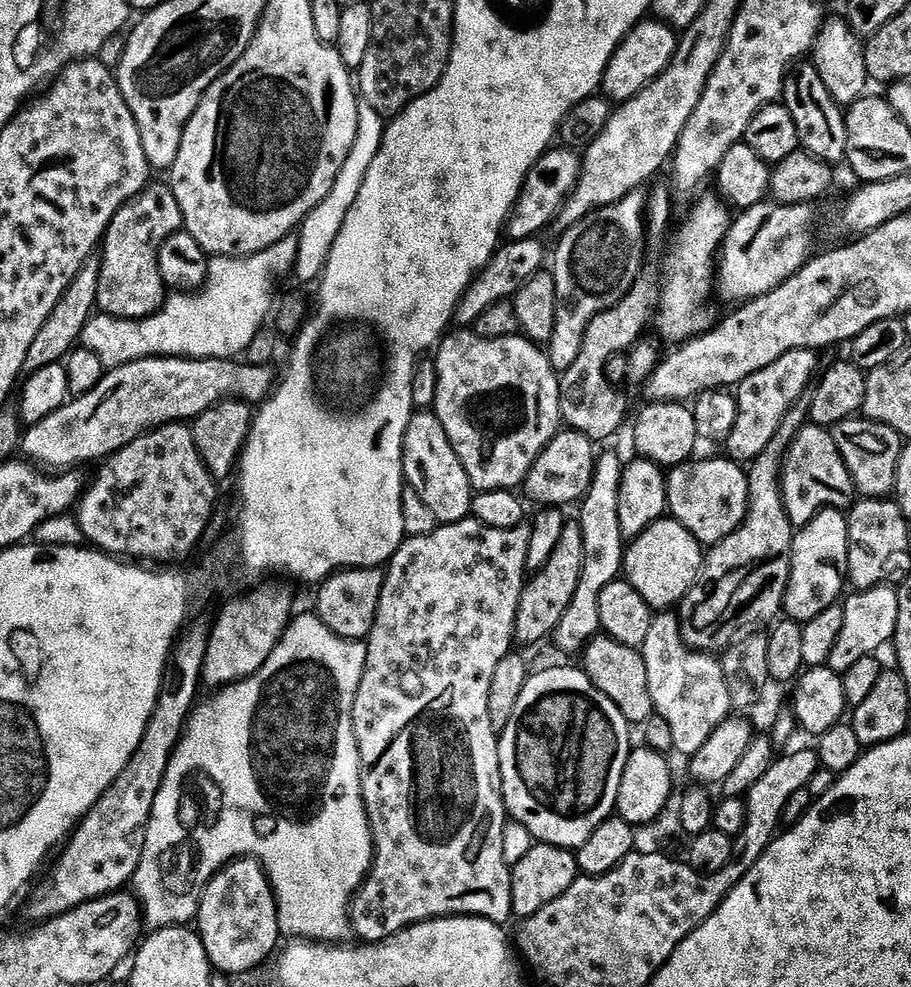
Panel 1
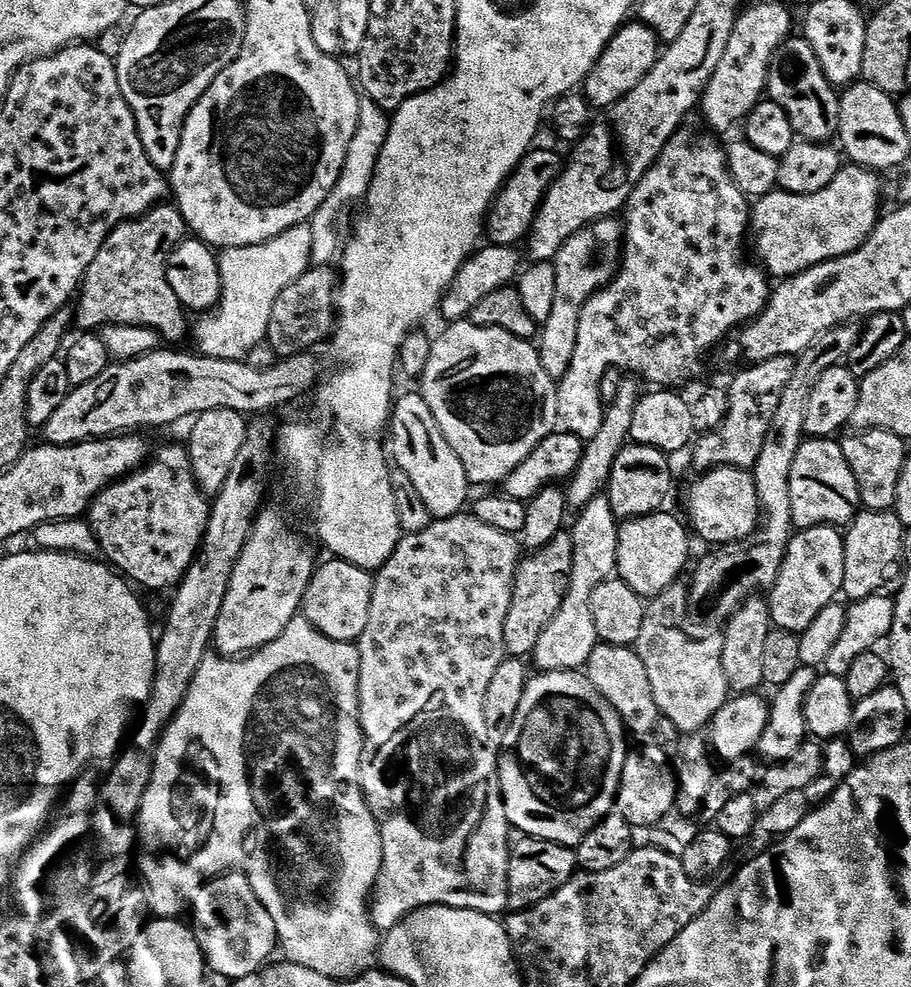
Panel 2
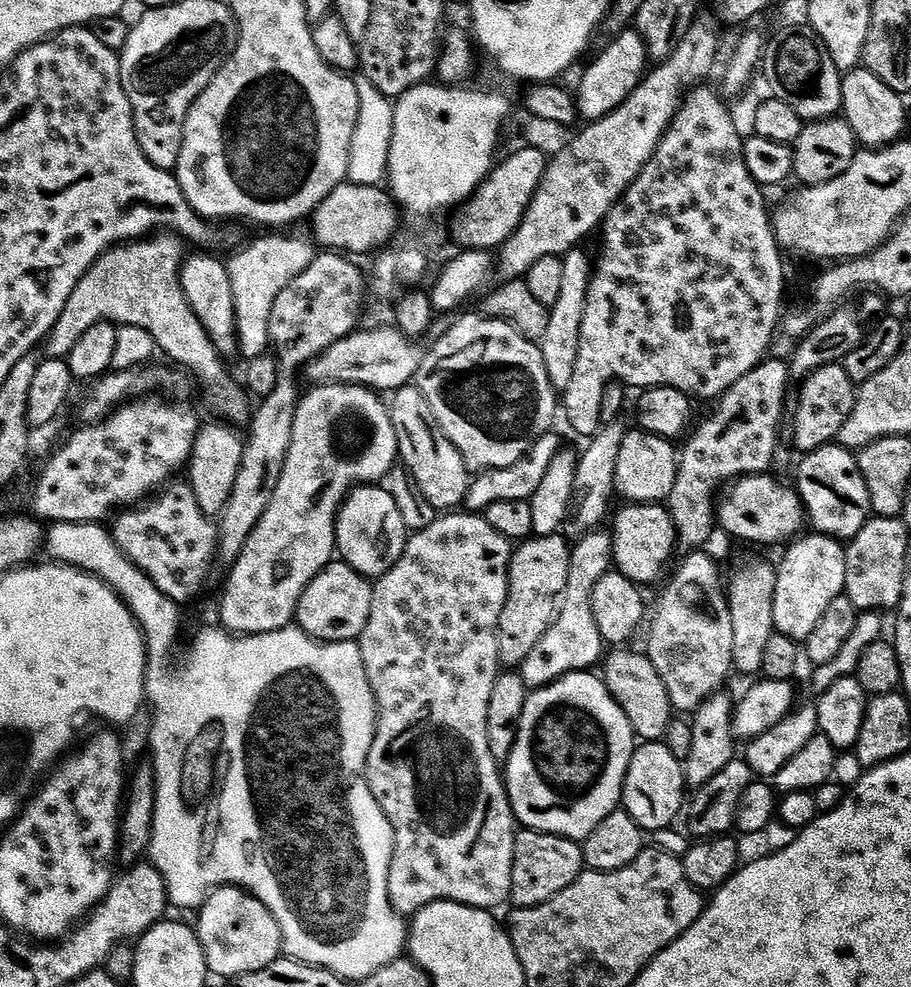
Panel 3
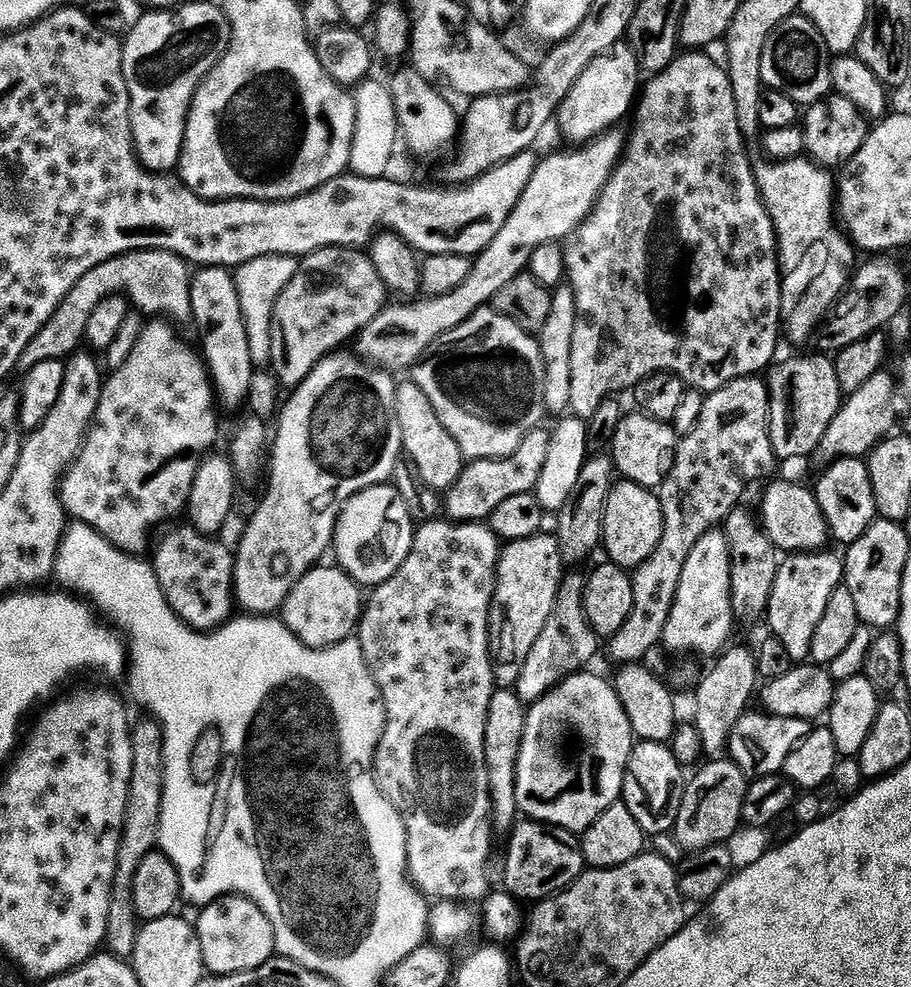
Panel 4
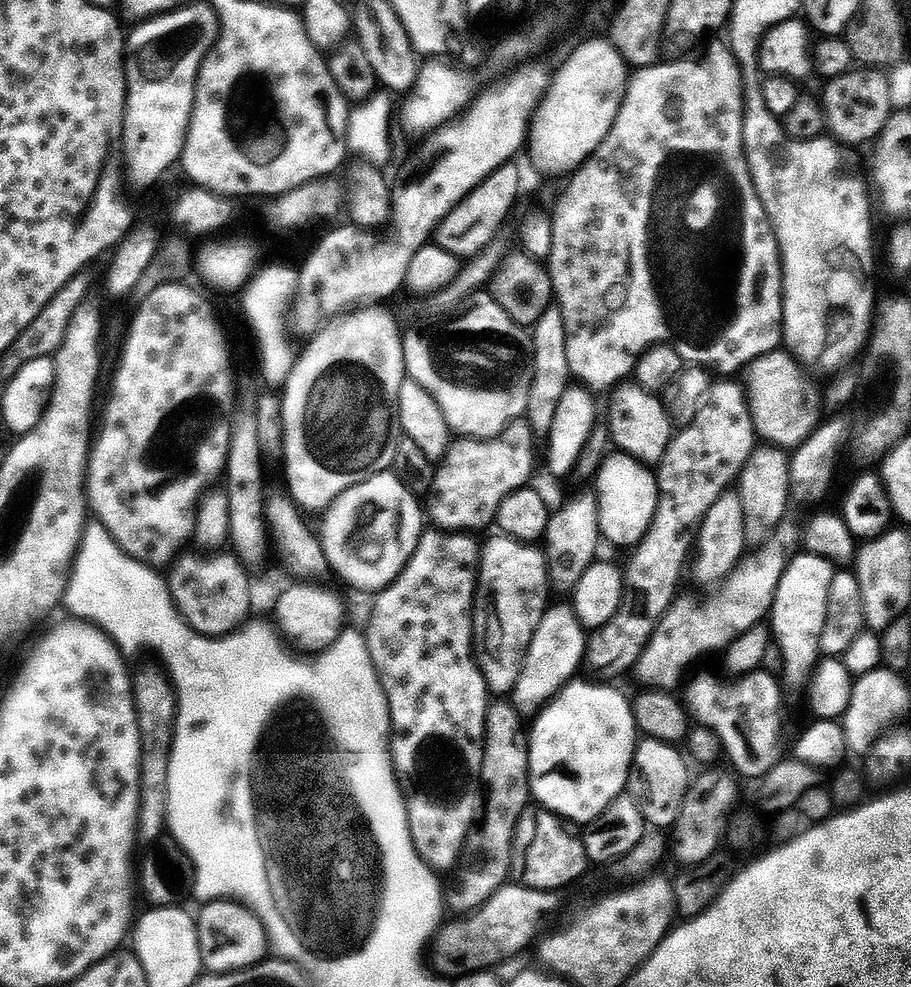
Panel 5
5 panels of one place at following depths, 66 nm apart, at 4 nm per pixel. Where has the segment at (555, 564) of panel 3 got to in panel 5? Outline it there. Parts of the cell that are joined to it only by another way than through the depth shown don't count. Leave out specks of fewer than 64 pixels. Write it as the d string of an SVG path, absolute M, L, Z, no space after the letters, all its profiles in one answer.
M496 534L496 537L482 548L478 580L483 587L484 584L488 587L488 592L492 595L492 621L488 624L488 644L492 647L492 656L496 659L497 666L509 674L515 673L524 665L532 635L538 630L540 620L550 607L548 558L536 547L532 542Z

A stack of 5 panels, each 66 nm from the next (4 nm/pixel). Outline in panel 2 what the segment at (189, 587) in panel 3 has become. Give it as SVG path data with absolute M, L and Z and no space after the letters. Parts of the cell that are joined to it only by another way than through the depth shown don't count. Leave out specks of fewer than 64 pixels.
M180 443L168 444L157 452L155 449L147 463L99 492L86 513L86 520L92 529L95 543L100 543L100 548L104 551L103 559L115 571L141 589L153 588L156 592L164 592L167 588L175 589L196 561L196 555L208 532L211 513L209 497L204 495L196 481L192 458L187 447Z

